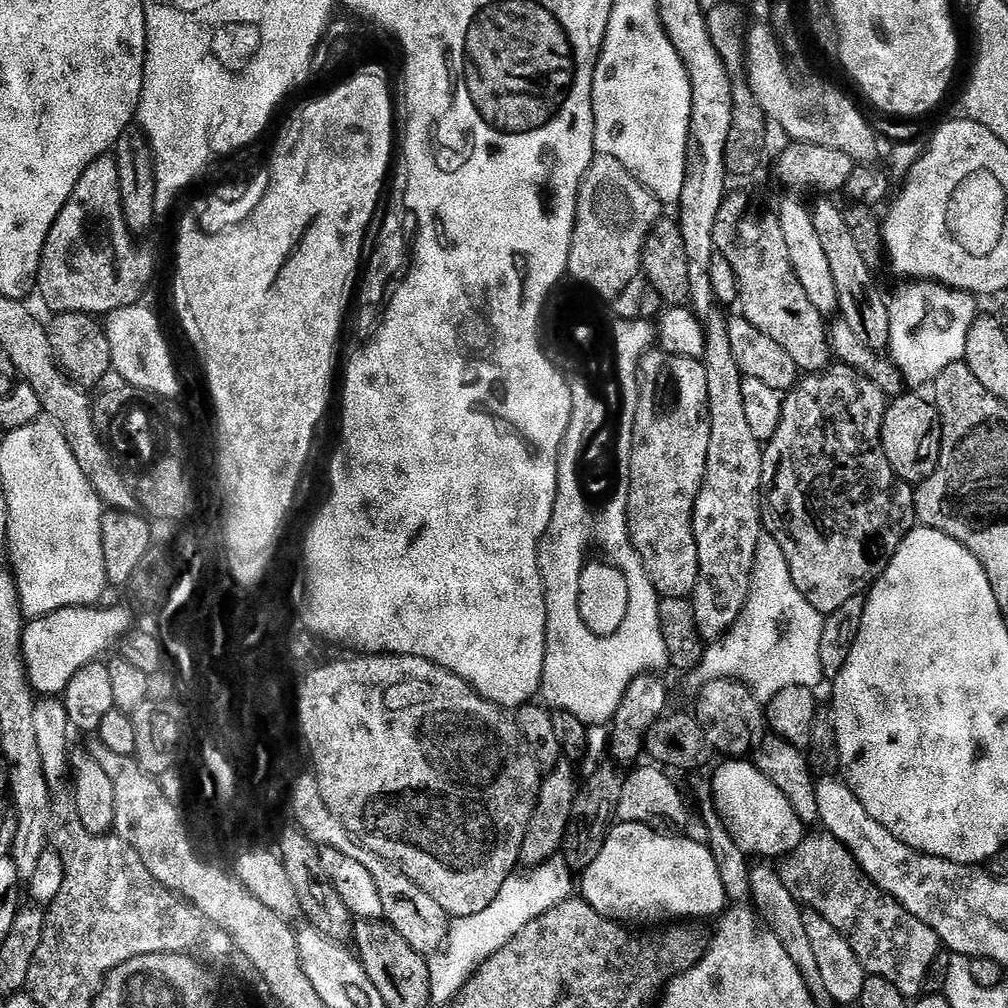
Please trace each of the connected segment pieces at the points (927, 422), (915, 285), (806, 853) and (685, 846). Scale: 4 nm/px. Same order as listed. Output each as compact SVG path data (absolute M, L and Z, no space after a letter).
M901 394L884 409L882 422L882 450L896 472L896 479L905 484L922 483L938 466L940 447L942 446L942 422L940 411L931 399L923 400L920 394Z
M908 282L905 283L905 285L905 288L902 289L896 297L891 297L888 306L888 317L890 318L890 342L888 343L888 348L890 349L890 359L898 369L901 381L903 381L907 387L908 384L912 387L909 389L920 390L923 384L931 385L936 381L938 374L942 374L942 370L946 370L946 366L958 364L963 361L964 355L966 354L966 334L970 334L970 326L978 315L978 309L976 309L978 300L977 297L973 296L970 292L959 292L957 288L945 288L944 285L935 282Z
M827 834L819 835L809 835L801 841L798 850L779 861L778 871L786 889L790 890L790 894L805 909L822 914L822 918L826 918L826 922L830 922L830 926L834 926L834 930L838 930L838 934L842 934L842 938L850 942L850 950L858 954L858 962L862 962L868 976L886 978L886 982L898 986L903 996L919 997L925 991L924 983L928 980L928 971L931 970L936 955L942 952L938 934L934 934L929 924L914 918L914 914L907 912L890 894L882 891L861 870L850 850L846 850L842 842Z
M613 823L612 829L609 830L606 838L606 846L602 846L602 854L598 854L598 858L594 858L594 862L590 862L590 866L583 869L581 876L584 877L579 877L578 888L582 893L582 899L590 906L594 906L594 910L598 910L598 914L602 914L611 920L618 920L625 926L640 926L636 924L652 924L648 926L656 926L659 925L656 924L659 920L668 920L664 922L692 922L688 920L704 920L707 916L719 917L725 911L729 899L726 890L722 886L722 874L718 874L718 862L714 862L714 854L708 849L707 843L700 841L699 844L696 840L687 840L684 834L663 836L660 832L663 831L646 824Z

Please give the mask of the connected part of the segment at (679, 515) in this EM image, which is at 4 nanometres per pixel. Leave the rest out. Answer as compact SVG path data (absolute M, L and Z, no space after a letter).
M668 356L666 362L668 362L667 379L678 387L680 400L675 411L673 411L672 414L668 414L668 416L656 426L656 434L654 434L654 436L635 436L632 439L632 453L630 454L630 498L628 499L628 533L632 539L634 550L642 562L644 568L642 571L643 575L648 575L649 582L647 581L647 583L651 585L654 592L654 587L656 587L657 597L688 598L691 597L694 586L698 582L698 546L694 538L692 515L694 514L696 499L700 493L700 484L704 481L704 475L706 474L706 458L710 450L710 410L708 409L706 370L704 369L703 359L694 356Z

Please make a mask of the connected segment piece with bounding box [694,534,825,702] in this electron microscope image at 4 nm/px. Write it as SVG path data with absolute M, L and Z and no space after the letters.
M761 535L752 567L752 589L740 623L734 625L723 640L705 647L694 676L700 679L701 685L715 680L737 680L761 702L772 700L774 694L790 686L819 689L819 684L825 683L822 658L818 658L824 618L825 613L814 610L814 606L802 598L798 586L794 586L782 546L778 546L773 536Z

